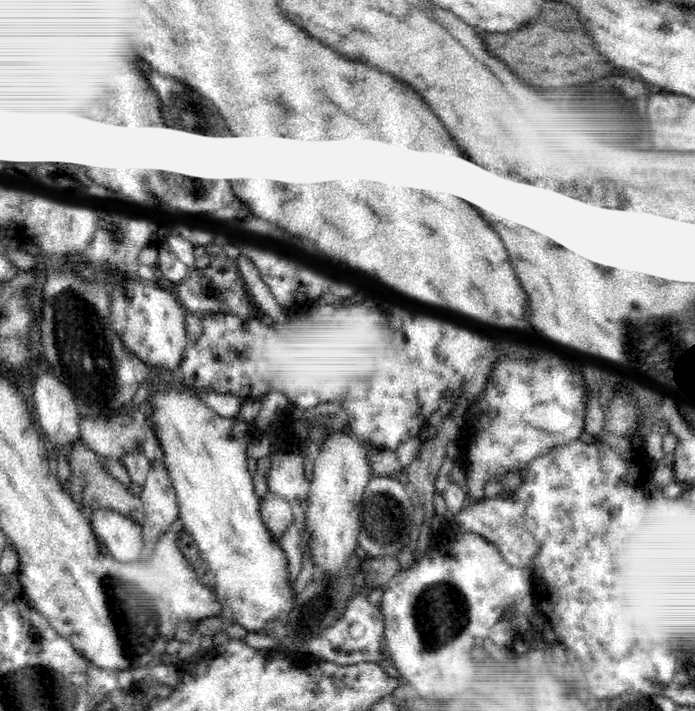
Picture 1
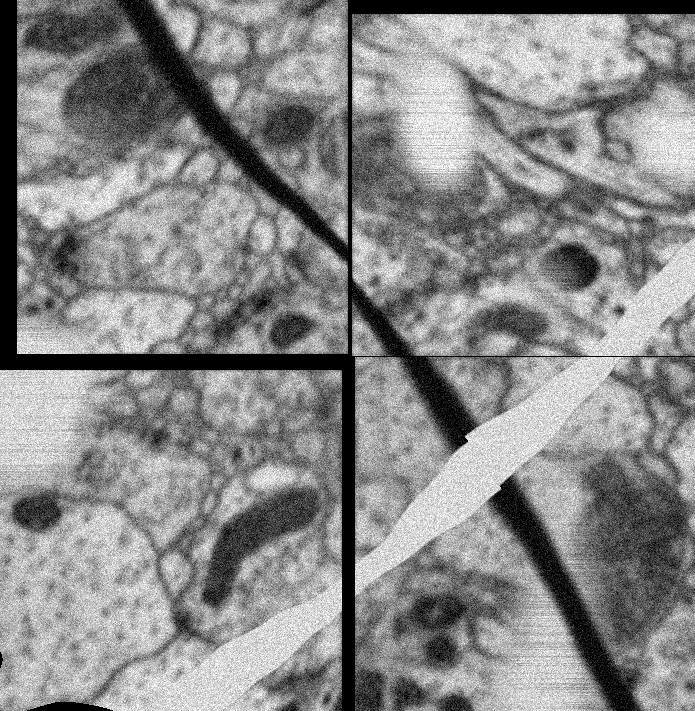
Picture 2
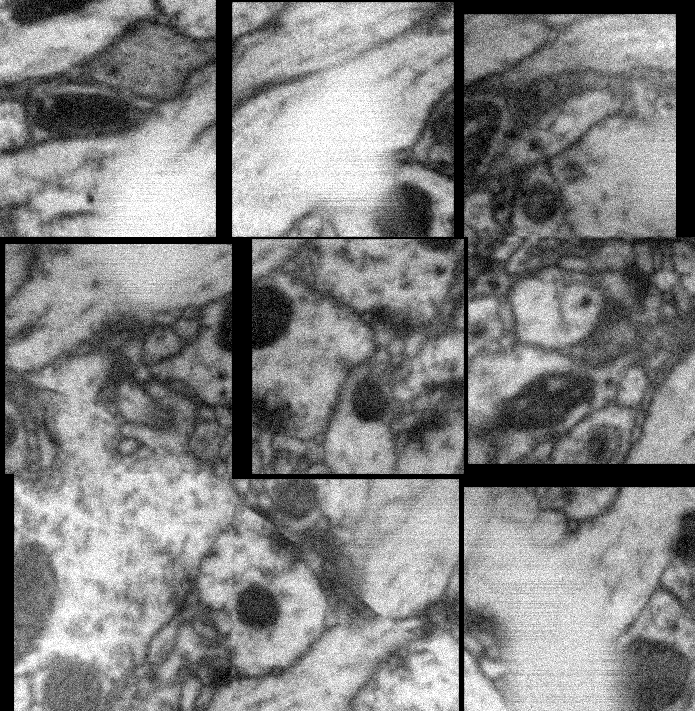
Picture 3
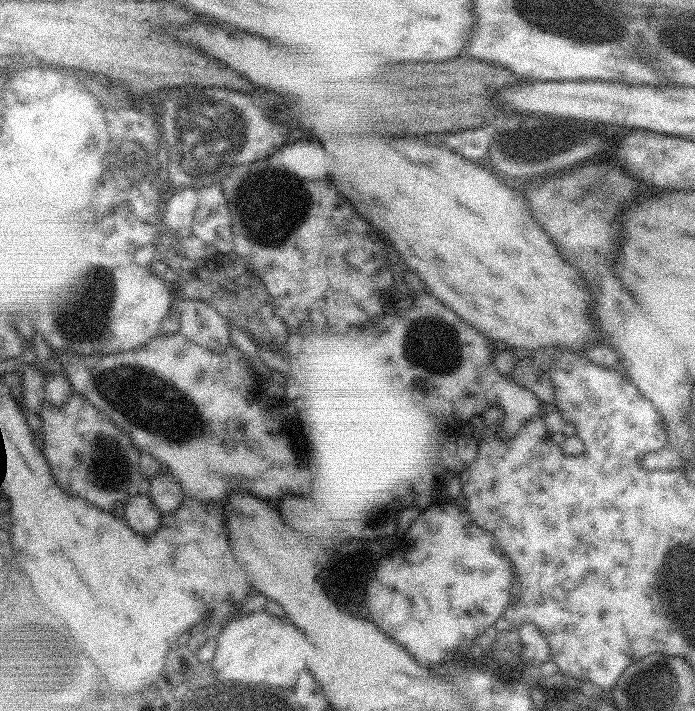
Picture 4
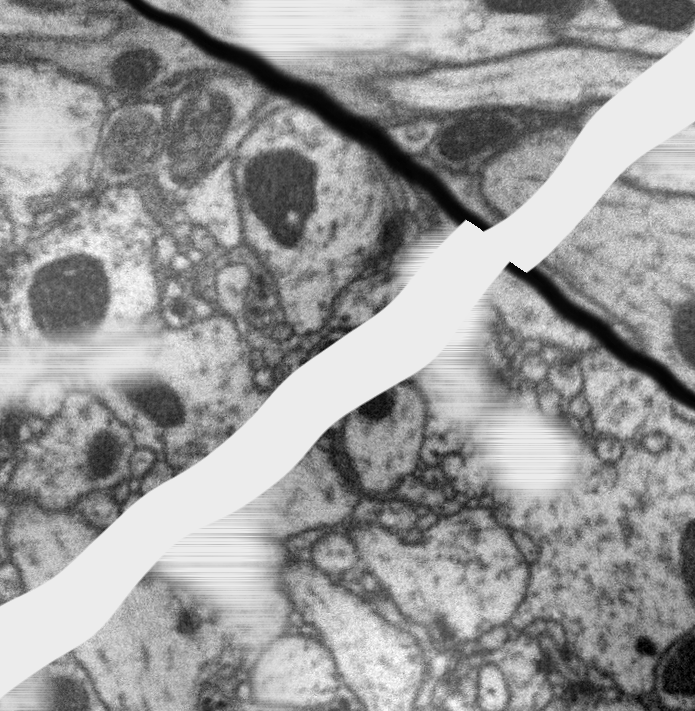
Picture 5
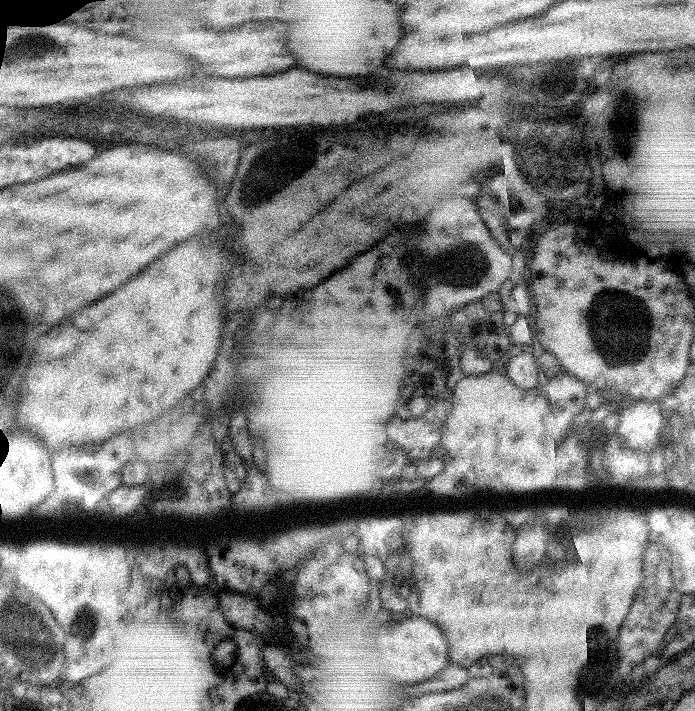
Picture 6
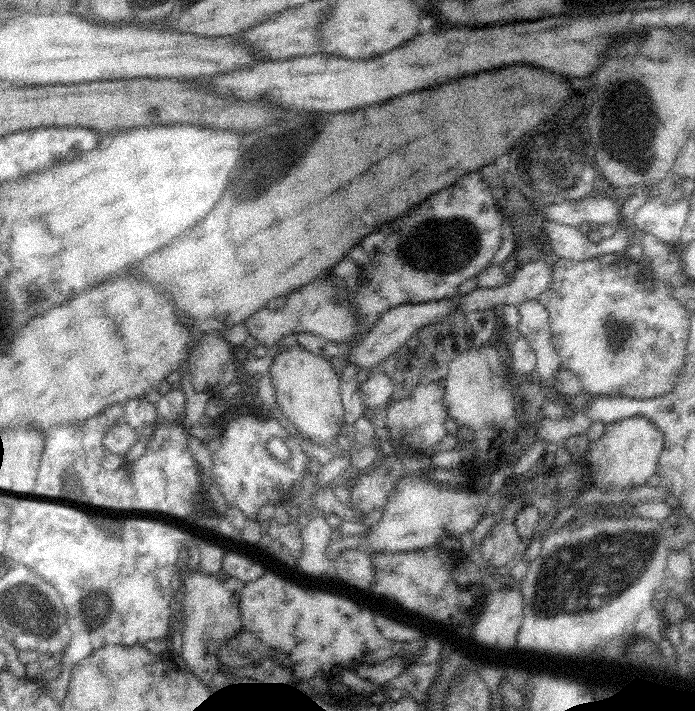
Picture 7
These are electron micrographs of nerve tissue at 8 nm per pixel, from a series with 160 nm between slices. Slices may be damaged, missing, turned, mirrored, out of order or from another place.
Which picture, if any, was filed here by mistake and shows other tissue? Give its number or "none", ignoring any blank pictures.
2

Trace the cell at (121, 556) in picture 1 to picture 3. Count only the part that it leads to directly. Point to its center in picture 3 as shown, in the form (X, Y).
(551, 527)

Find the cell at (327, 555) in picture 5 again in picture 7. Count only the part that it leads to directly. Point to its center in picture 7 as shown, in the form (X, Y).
(354, 566)

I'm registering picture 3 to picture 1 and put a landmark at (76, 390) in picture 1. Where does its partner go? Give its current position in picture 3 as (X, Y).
(611, 373)

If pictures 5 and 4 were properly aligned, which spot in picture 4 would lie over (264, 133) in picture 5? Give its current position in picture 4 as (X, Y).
(268, 160)

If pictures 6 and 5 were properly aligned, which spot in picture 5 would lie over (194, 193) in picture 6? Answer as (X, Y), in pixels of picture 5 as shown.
(469, 172)

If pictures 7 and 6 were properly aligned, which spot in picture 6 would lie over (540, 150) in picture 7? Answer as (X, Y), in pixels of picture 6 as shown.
(540, 139)

